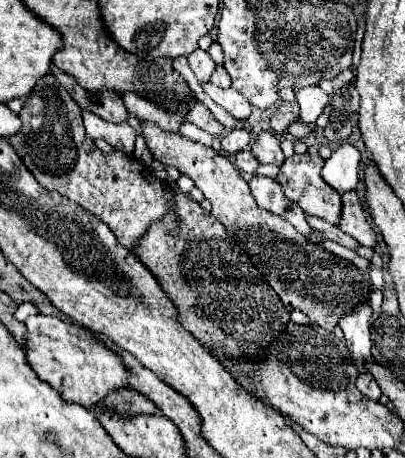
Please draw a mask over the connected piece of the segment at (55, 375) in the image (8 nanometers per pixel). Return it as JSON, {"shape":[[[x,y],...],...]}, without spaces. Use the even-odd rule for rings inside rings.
{"shape":[[[36,315],[26,319],[26,329],[26,359],[30,367],[42,381],[58,389],[62,399],[90,409],[106,395],[130,389],[130,371],[120,355],[106,347],[102,341],[98,341],[84,327],[78,327],[76,323],[66,323],[50,315]]]}

